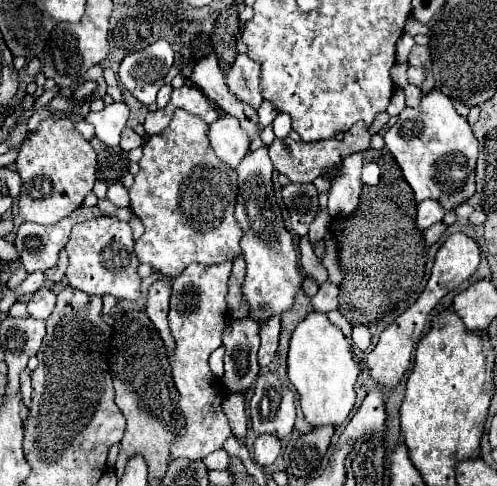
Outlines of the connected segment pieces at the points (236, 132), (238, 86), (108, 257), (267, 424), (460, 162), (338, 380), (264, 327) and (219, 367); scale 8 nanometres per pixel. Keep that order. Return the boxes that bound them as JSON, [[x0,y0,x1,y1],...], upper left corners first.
[[208,116,250,168],[224,54,262,110],[64,216,140,300],[250,372,296,440],[384,90,478,212],[288,314,360,428],[258,316,280,368],[210,346,224,378]]

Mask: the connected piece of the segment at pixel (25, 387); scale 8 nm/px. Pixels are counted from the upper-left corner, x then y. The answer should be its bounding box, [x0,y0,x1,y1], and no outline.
[19,368,31,408]

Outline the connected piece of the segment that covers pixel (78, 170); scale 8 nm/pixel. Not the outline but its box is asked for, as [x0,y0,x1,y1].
[16,114,96,224]

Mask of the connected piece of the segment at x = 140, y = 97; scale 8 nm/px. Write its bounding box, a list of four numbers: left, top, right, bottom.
[120,40,174,106]

